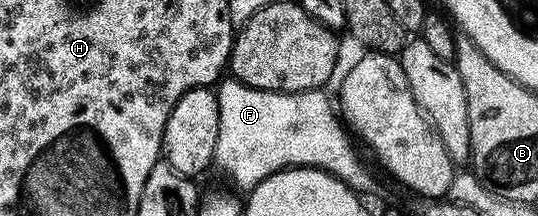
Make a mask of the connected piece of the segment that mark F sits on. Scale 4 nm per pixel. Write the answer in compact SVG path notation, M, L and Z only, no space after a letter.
M233 78L223 79L217 85L216 91L220 106L220 134L216 138L214 164L222 167L243 192L249 192L260 181L267 180L277 172L285 172L287 168L320 168L363 197L377 194L377 178L358 157L358 152L350 141L351 133L349 131L346 133L342 129L343 121L340 116L338 121L329 98L325 96L327 94L325 91L269 92L249 88L247 84Z

